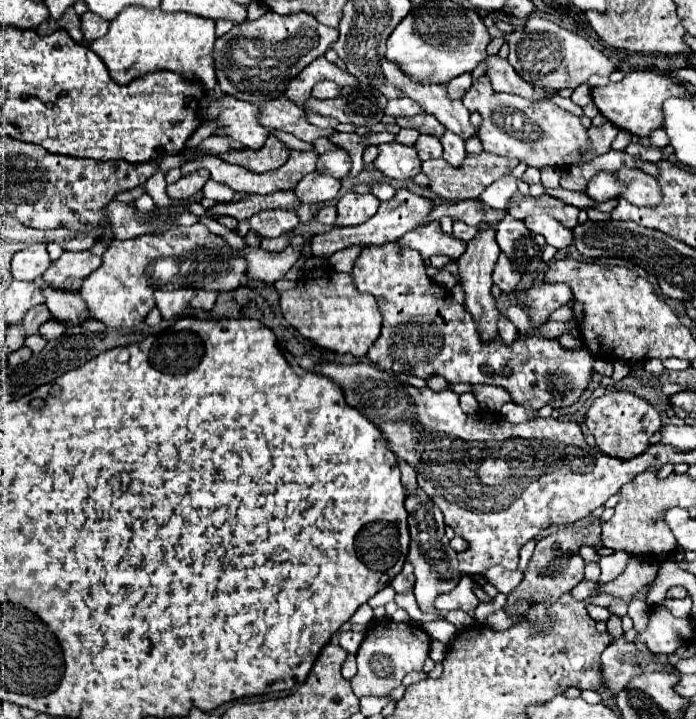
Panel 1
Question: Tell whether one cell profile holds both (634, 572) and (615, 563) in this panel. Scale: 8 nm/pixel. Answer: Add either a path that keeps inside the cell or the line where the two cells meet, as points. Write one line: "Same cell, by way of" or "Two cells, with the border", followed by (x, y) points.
Two cells, with the border (598, 584), (609, 583), (609, 581), (613, 581), (613, 579), (621, 575), (629, 562), (630, 556)

